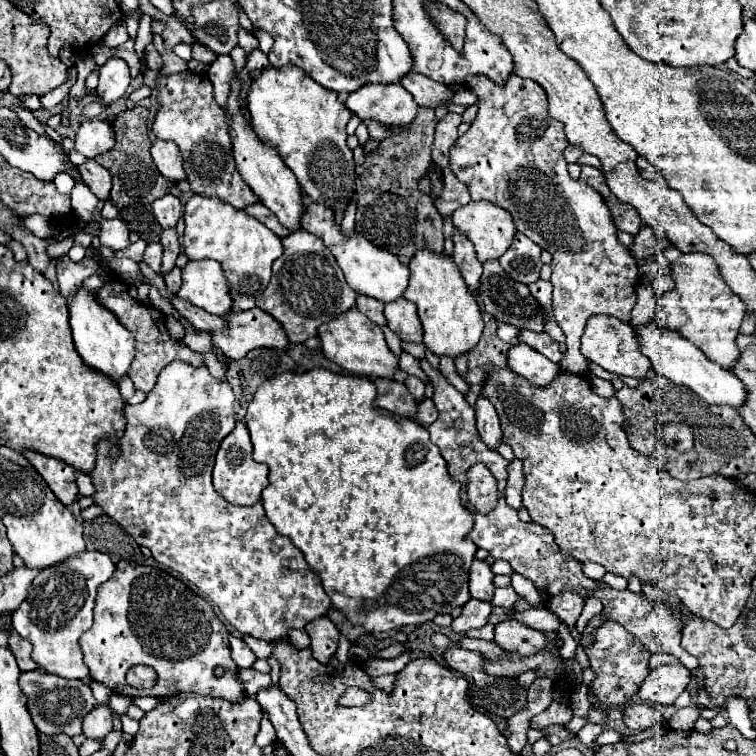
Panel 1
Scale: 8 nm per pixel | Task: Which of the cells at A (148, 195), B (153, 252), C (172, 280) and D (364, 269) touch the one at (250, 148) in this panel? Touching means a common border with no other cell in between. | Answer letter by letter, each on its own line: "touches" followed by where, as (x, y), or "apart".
A: apart
B: apart
C: apart
D: touches (303, 210)

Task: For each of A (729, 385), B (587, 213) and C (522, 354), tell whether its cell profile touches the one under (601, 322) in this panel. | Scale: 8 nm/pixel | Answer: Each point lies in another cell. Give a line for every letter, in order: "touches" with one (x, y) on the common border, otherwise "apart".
A: touches (639, 347)
B: touches (584, 327)
C: apart

